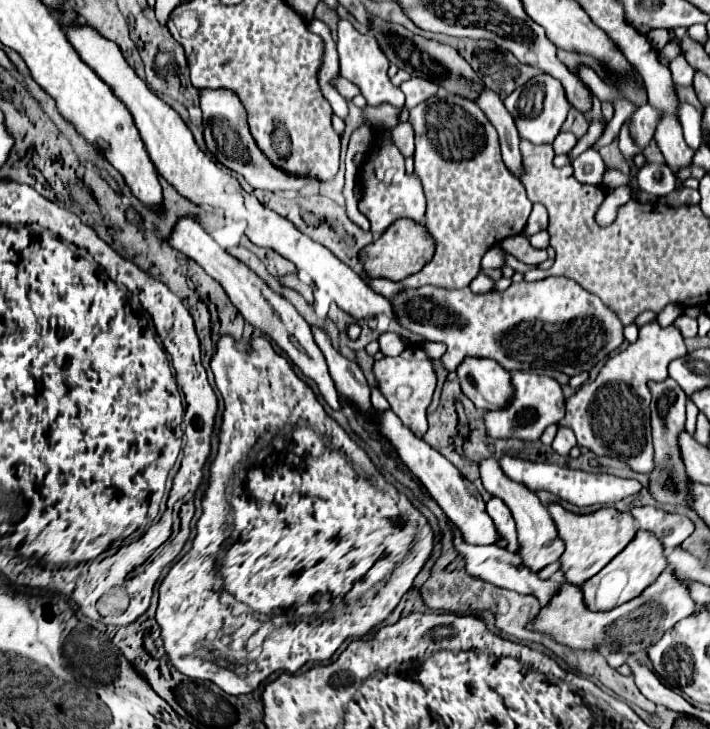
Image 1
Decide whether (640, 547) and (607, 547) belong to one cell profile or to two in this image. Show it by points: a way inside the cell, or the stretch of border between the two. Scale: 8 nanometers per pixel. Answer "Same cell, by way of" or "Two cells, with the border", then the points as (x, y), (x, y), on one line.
Two cells, with the border (587, 581), (596, 576), (603, 568), (606, 568), (607, 564), (610, 564), (611, 560), (615, 559), (615, 556), (620, 555), (635, 540), (638, 530)

